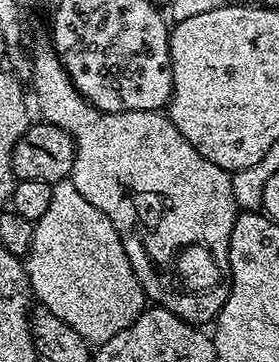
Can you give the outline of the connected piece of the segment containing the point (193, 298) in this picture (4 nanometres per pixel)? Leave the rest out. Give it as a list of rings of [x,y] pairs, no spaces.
[[[53,49],[38,51],[36,53],[33,52],[32,60],[31,80],[32,85],[34,85],[34,99],[38,102],[39,113],[42,114],[39,116],[41,116],[45,122],[56,125],[60,129],[67,131],[74,142],[76,157],[72,165],[72,173],[70,174],[69,182],[76,185],[76,193],[80,193],[80,197],[84,197],[84,201],[88,201],[88,205],[100,209],[100,213],[104,213],[108,217],[108,221],[112,221],[112,225],[118,234],[118,239],[124,245],[124,253],[132,265],[132,273],[138,278],[138,284],[142,286],[142,292],[146,294],[147,300],[149,300],[151,304],[176,313],[180,318],[189,323],[195,325],[213,324],[230,292],[230,238],[232,237],[232,225],[236,222],[240,214],[240,208],[236,201],[236,193],[234,192],[233,174],[224,169],[220,169],[220,165],[212,165],[212,161],[208,161],[204,158],[198,150],[183,137],[180,133],[180,129],[176,129],[176,125],[170,119],[169,114],[163,113],[161,110],[128,111],[122,114],[106,114],[100,110],[100,108],[94,107],[93,104],[77,91],[76,85],[71,81],[68,73],[65,71],[64,65],[58,59],[58,55]]]

